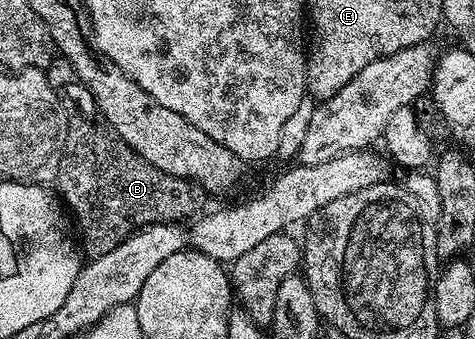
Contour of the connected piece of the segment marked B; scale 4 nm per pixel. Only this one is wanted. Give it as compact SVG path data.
M83 107L73 111L57 180L57 191L66 210L75 214L82 250L86 254L88 251L91 259L109 253L109 249L117 249L121 241L140 227L151 223L178 224L183 221L179 219L190 220L204 210L205 192L198 183L173 177L149 165L145 157L121 141L116 131L95 119L90 119Z

